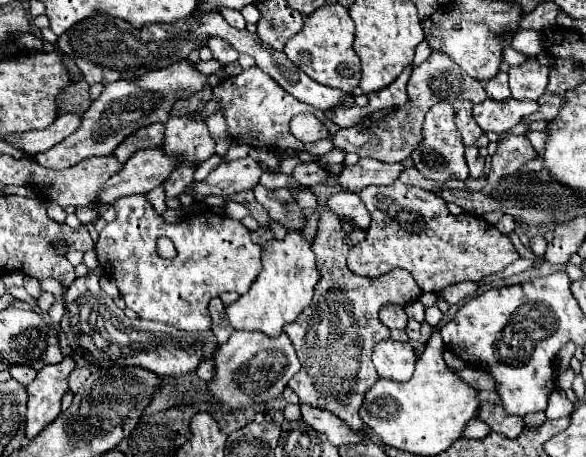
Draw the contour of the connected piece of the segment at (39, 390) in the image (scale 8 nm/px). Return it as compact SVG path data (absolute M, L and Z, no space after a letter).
M66 356L58 364L46 364L28 390L28 410L26 410L26 438L38 436L54 418L60 414L60 400L70 390L68 376L76 368L76 360Z

